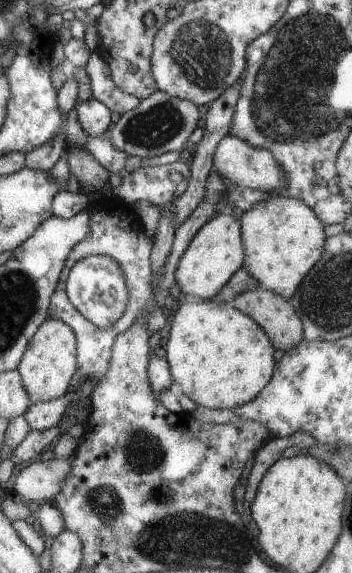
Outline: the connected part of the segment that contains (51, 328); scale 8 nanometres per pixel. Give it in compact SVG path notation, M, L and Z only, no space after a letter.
M46 317L32 333L16 368L29 396L29 404L49 401L66 393L68 380L77 370L75 364L76 339L72 329L61 320Z

